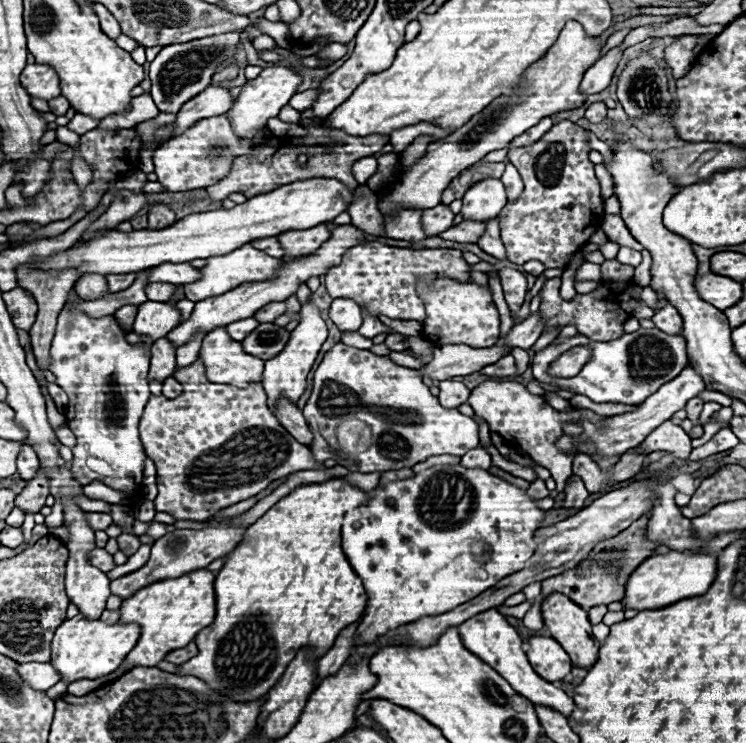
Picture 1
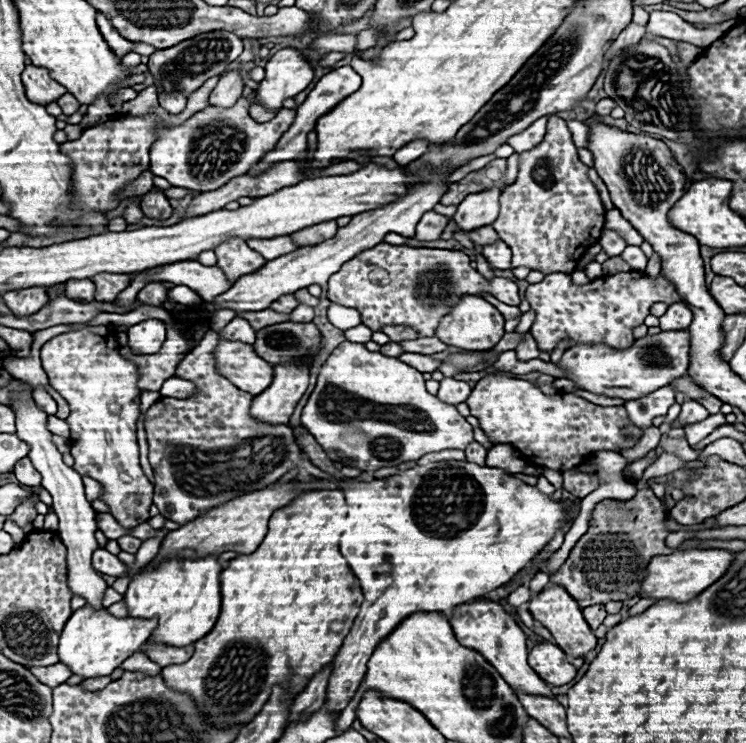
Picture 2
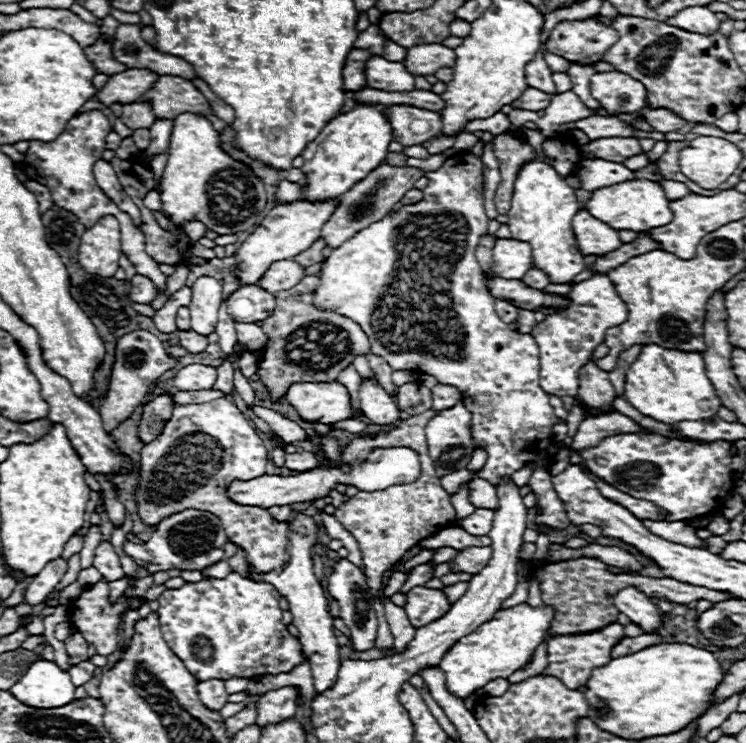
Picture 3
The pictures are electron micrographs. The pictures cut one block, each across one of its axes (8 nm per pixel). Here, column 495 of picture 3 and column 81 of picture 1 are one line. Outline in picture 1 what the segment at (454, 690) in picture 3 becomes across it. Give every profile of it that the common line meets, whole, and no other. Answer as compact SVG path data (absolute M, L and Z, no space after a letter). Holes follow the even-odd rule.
M78 614L70 620L64 620L54 632L54 640L50 644L52 648L50 664L58 670L58 674L66 684L82 678L96 680L114 672L126 658L126 654L136 646L138 638L140 638L140 626L136 622L106 624L102 620L86 620L82 614Z

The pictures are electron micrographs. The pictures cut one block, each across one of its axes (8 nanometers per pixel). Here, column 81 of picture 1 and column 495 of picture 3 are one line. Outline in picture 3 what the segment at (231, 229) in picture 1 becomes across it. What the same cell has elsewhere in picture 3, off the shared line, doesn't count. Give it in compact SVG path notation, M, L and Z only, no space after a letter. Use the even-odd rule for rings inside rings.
M498 238L492 250L492 270L500 278L520 280L532 268L532 248L528 242Z

